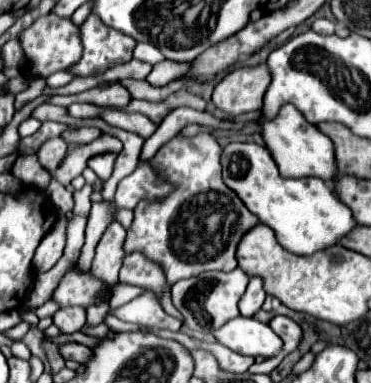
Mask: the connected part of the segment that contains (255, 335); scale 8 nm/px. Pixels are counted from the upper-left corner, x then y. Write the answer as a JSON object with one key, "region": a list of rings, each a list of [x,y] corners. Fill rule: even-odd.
{"region":[[[237,316],[213,334],[223,346],[253,358],[273,358],[283,350],[283,340],[269,328],[269,324],[263,324],[255,318]]]}

